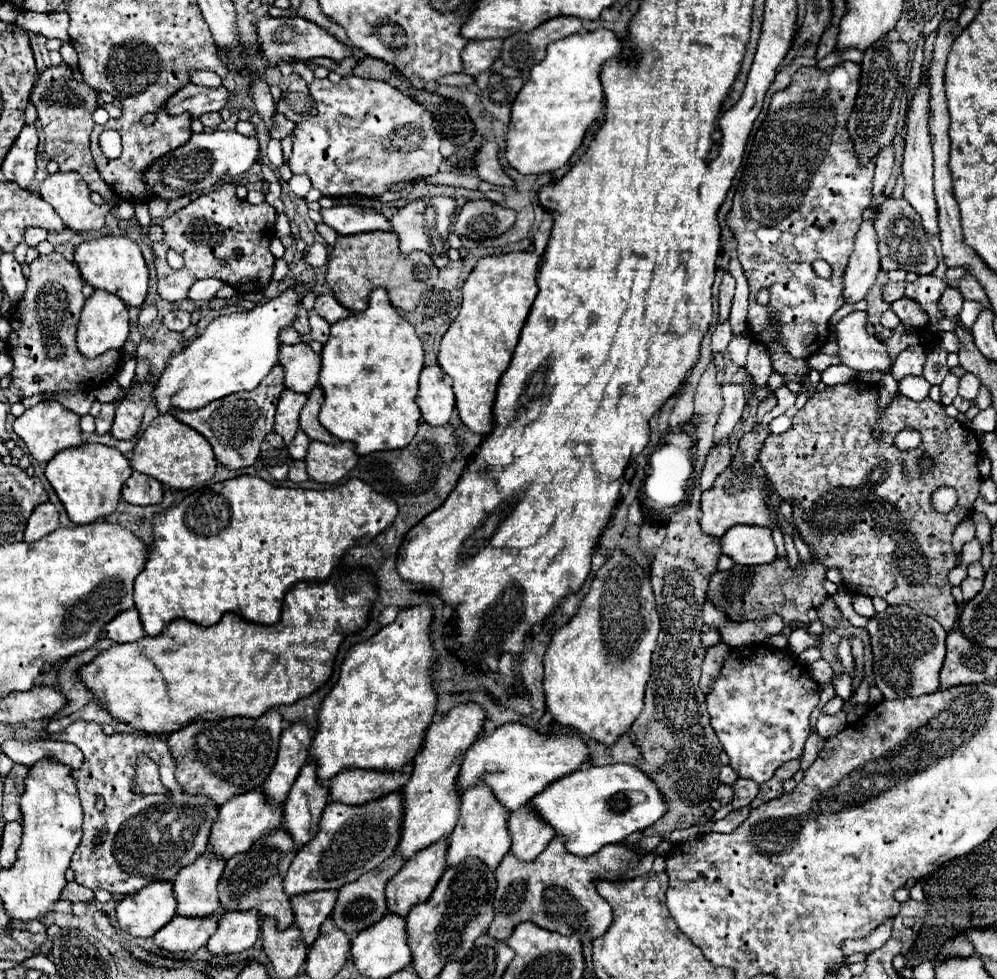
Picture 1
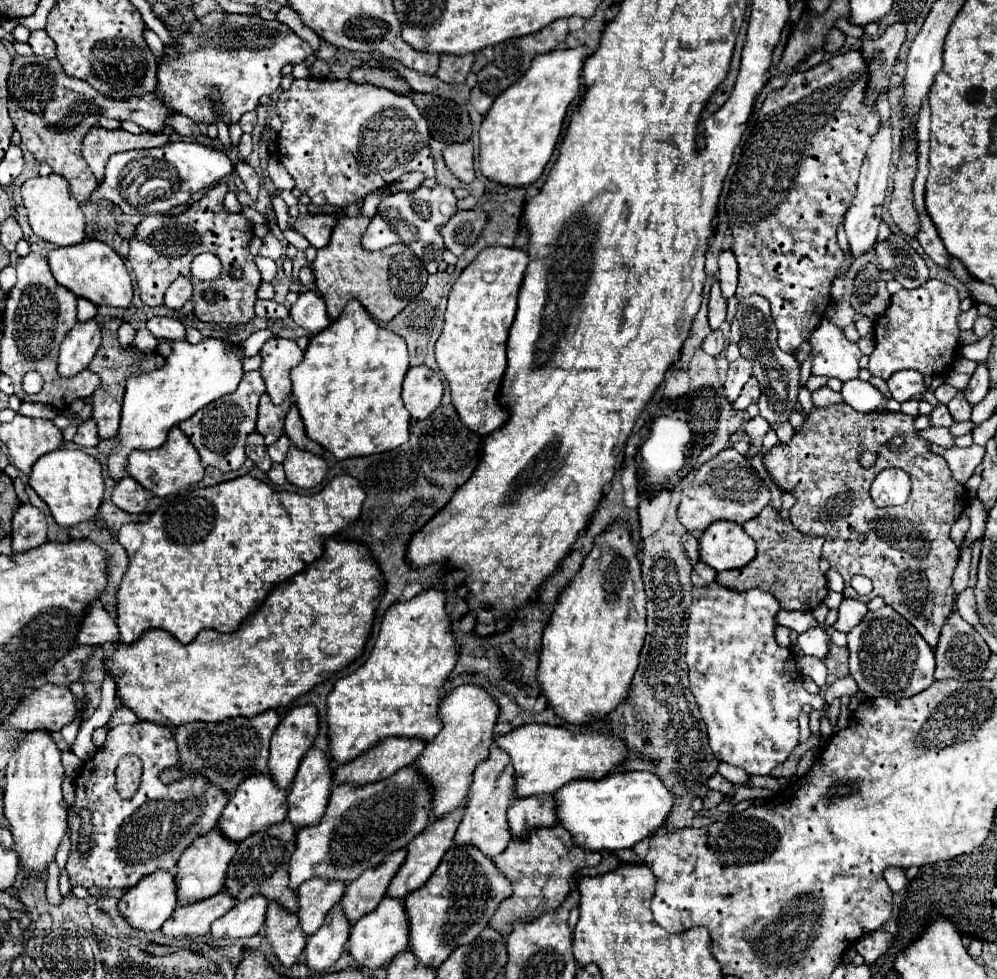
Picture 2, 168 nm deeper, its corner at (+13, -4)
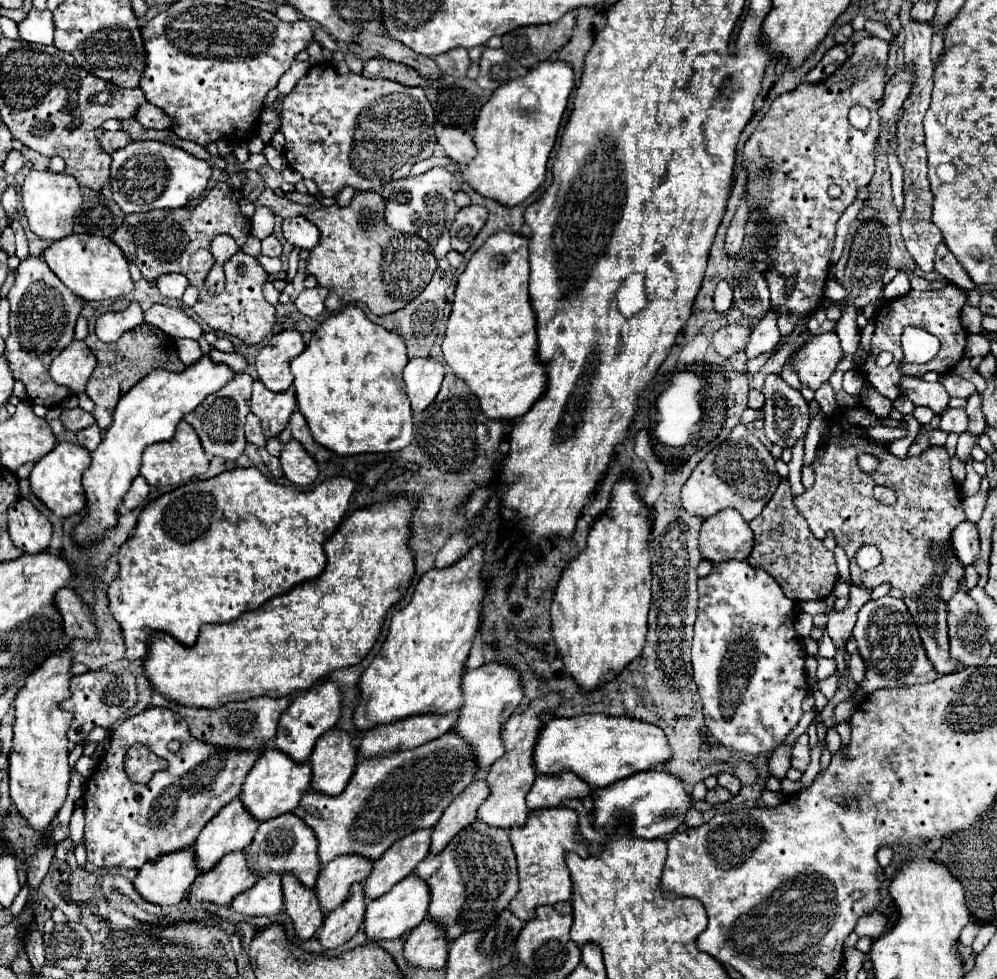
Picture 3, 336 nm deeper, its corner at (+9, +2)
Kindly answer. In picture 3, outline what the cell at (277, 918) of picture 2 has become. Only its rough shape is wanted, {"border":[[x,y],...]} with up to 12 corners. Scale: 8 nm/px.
{"border":[[282,876],[284,912],[310,940],[324,922],[314,890]]}

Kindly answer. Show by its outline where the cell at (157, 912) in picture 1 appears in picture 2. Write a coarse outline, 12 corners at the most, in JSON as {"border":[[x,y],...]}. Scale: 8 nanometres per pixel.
{"border":[[170,872],[144,876],[118,902],[134,928],[160,930],[176,906]]}

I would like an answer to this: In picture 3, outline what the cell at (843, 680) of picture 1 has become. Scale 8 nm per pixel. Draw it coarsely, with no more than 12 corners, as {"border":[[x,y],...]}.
{"border":[[818,660],[818,680],[826,680],[836,670],[836,662]]}

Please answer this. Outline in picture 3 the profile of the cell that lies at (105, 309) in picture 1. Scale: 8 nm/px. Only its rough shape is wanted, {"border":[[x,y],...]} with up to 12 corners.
{"border":[[72,340],[50,364],[54,382],[84,392],[96,356]]}

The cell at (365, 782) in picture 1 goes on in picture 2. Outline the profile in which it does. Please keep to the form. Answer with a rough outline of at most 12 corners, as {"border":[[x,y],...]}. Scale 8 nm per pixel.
{"border":[[386,740],[354,764],[334,782],[362,786],[410,766],[426,744]]}

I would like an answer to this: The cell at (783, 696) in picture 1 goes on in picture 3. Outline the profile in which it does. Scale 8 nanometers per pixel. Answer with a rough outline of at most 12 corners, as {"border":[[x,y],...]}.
{"border":[[746,560],[698,580],[706,726],[772,756],[808,696],[796,604]]}

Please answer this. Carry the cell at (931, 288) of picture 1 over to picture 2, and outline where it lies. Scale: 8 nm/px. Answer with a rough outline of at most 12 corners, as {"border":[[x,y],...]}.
{"border":[[928,280],[874,324],[872,376],[944,376],[958,356],[960,298]]}

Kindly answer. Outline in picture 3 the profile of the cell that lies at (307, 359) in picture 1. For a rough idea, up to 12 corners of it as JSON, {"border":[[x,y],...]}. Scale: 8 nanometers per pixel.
{"border":[[282,330],[256,354],[258,380],[274,392],[292,384],[290,360],[306,344]]}

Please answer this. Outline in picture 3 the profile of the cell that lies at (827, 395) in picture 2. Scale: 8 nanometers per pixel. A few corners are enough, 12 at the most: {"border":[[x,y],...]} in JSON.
{"border":[[955,455],[950,459],[954,480],[962,484],[966,478],[964,464]]}

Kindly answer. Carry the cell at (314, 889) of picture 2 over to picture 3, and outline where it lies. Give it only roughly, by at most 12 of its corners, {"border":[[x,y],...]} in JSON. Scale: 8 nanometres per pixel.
{"border":[[336,858],[316,880],[322,914],[330,914],[372,862]]}

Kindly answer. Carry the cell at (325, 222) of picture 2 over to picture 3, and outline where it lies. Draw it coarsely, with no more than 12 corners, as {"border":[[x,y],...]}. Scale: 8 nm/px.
{"border":[[304,216],[282,222],[284,238],[292,246],[312,250],[320,232]]}

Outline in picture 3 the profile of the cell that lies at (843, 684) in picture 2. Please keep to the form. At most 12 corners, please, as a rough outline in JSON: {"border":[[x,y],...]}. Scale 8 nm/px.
{"border":[[860,654],[848,662],[848,678],[860,684],[864,680],[864,662]]}

